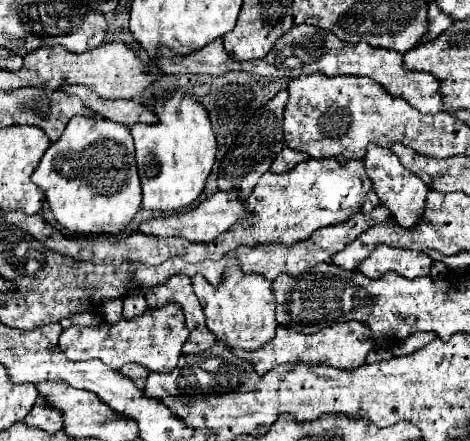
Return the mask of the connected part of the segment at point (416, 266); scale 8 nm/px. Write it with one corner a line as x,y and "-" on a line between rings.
378,245
374,253
360,263
360,271
368,279
376,279
386,275
388,271
396,271
402,277
414,279
422,275
430,275
432,259
422,253
422,251
412,251
412,249
396,249
388,245

